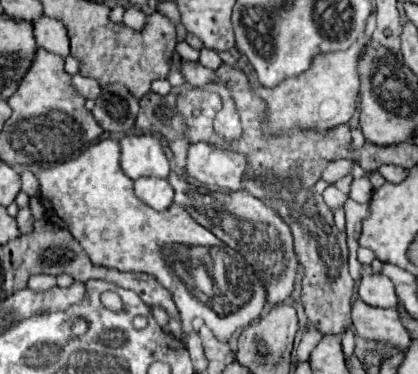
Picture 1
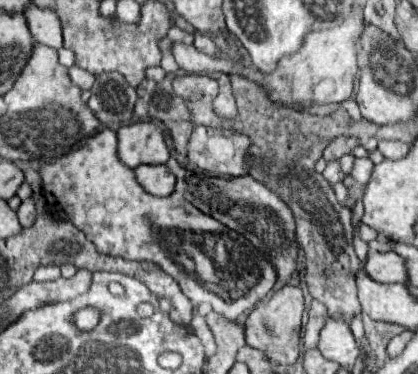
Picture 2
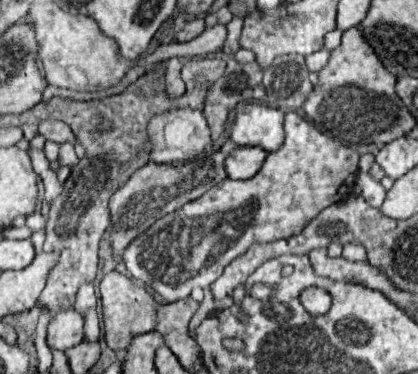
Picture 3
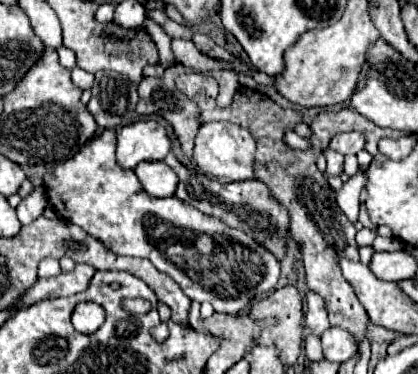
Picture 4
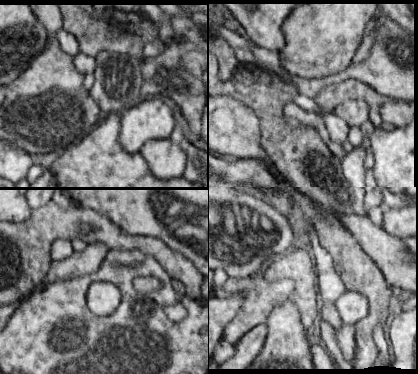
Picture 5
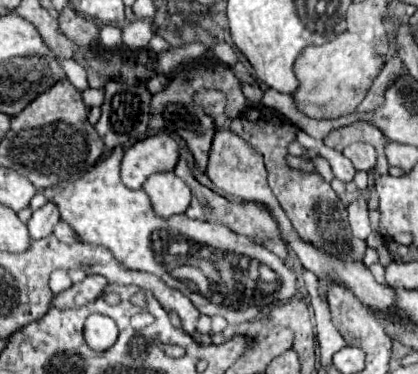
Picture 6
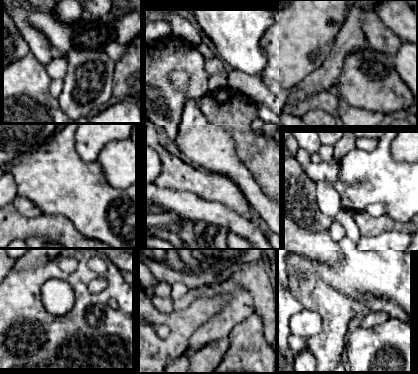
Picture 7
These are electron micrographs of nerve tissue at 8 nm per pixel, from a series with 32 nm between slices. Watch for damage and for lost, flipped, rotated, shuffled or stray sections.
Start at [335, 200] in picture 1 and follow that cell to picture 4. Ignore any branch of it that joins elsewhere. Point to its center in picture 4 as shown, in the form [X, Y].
[335, 162]

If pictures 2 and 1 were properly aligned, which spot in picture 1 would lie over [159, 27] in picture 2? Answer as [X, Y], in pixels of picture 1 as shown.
[166, 39]

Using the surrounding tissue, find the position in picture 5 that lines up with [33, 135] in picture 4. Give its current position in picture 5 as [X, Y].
[38, 121]

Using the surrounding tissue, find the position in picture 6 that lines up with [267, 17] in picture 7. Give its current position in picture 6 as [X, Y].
[304, 39]

